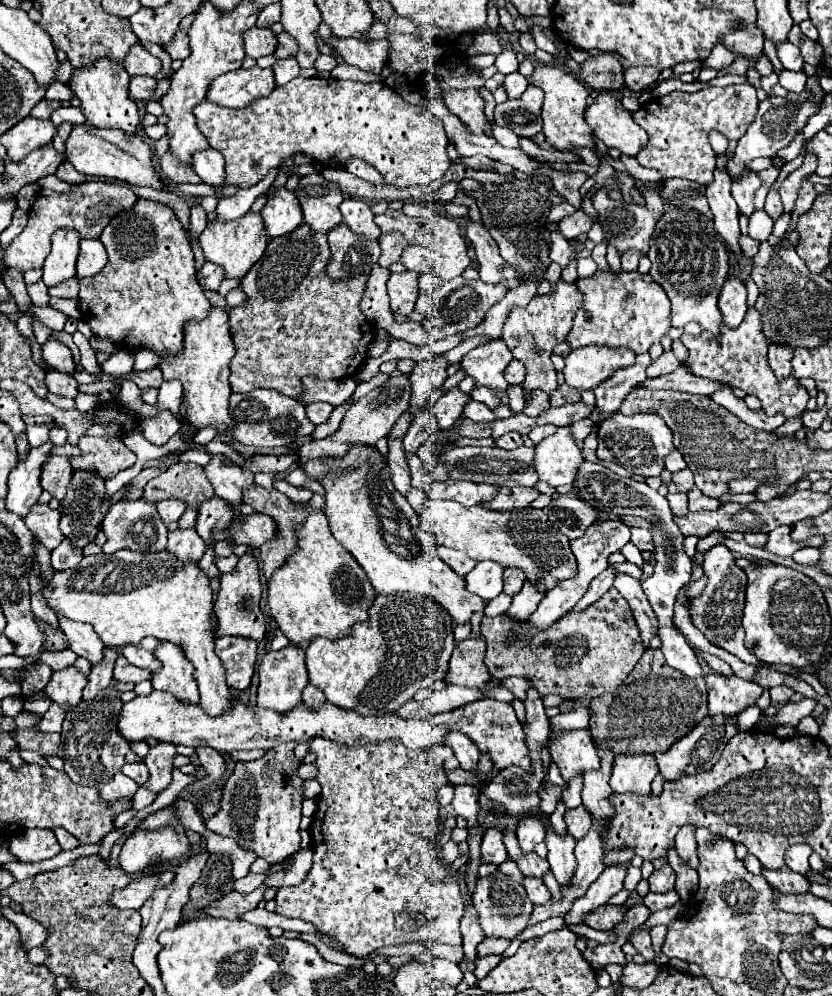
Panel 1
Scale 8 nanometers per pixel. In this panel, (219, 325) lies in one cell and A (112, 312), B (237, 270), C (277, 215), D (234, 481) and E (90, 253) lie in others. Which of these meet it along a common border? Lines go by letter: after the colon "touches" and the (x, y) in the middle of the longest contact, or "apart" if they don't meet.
A: touches (183, 333)
B: apart
C: apart
D: apart
E: apart

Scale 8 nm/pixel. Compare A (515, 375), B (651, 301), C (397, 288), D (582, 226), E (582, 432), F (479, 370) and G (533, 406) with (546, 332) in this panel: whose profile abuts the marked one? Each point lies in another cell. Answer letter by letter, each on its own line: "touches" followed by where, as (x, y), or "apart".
A: touches (524, 367)
B: touches (577, 311)
C: apart
D: apart
E: apart
F: touches (508, 347)
G: touches (539, 389)

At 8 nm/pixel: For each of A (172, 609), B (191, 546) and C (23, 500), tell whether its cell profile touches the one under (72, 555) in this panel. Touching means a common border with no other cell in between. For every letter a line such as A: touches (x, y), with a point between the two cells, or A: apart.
A: touches (72, 568)
B: apart
C: apart

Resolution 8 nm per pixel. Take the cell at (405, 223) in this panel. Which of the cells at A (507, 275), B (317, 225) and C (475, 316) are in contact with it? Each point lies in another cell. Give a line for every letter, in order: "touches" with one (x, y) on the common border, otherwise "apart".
A: touches (463, 234)
B: apart
C: touches (439, 277)

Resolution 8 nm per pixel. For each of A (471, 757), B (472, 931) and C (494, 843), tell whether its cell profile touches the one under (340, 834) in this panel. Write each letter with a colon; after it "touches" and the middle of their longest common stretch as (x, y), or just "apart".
A: touches (451, 748)
B: touches (459, 928)
C: apart

